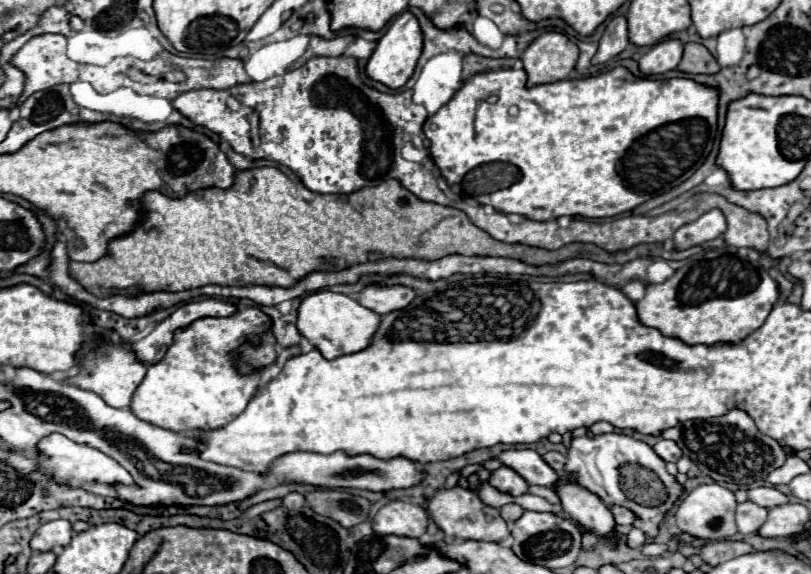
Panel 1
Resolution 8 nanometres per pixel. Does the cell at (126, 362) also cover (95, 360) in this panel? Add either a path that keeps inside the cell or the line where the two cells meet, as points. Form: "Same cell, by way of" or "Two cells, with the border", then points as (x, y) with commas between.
Same cell, by way of (110, 365)

